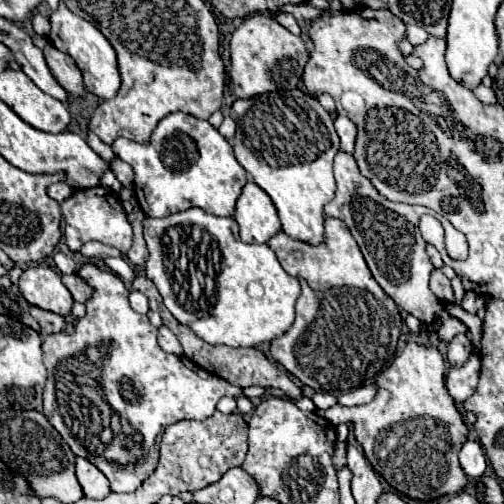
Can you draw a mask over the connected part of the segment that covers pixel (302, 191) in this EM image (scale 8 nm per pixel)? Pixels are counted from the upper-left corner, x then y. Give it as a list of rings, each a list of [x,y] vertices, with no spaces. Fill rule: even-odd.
[[[299,88],[285,92],[267,92],[249,100],[235,100],[233,114],[237,122],[237,132],[233,138],[235,158],[253,178],[253,182],[263,188],[273,200],[281,218],[283,232],[295,240],[319,244],[323,240],[323,206],[333,200],[335,194],[333,156],[339,152],[339,136],[333,126],[333,116],[315,98],[307,96]]]

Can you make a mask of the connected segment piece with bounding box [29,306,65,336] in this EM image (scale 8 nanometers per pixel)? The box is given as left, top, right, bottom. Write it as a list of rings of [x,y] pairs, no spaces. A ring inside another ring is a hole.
[[[31,306],[29,312],[31,312],[31,316],[39,322],[39,326],[41,326],[41,336],[57,334],[57,332],[61,332],[61,330],[65,328],[65,318],[59,316],[59,314],[41,310],[41,308],[37,308],[37,306]]]

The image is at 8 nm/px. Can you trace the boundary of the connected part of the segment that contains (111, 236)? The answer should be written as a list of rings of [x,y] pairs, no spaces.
[[[105,186],[77,190],[73,196],[69,196],[61,204],[61,212],[65,216],[65,232],[63,234],[65,234],[67,246],[71,250],[79,250],[81,244],[85,244],[89,240],[99,240],[103,244],[115,246],[117,250],[121,250],[121,254],[127,254],[127,250],[131,248],[133,230],[125,216],[121,200],[113,190],[109,190]]]

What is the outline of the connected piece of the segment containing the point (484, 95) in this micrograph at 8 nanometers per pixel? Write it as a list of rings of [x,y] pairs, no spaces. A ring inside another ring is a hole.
[[[483,84],[477,86],[477,88],[473,90],[473,94],[475,94],[481,102],[485,102],[485,104],[495,104],[495,102],[497,102],[493,88],[487,88],[487,86],[483,86]]]

